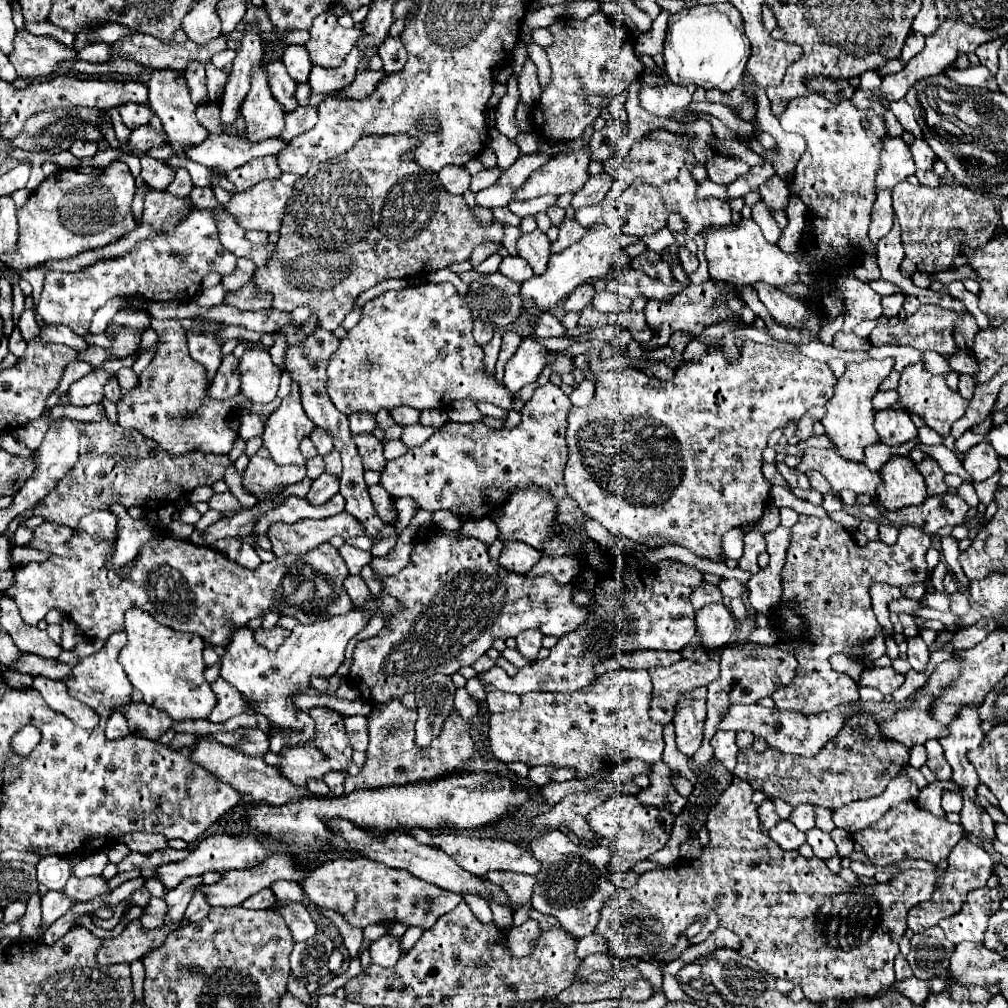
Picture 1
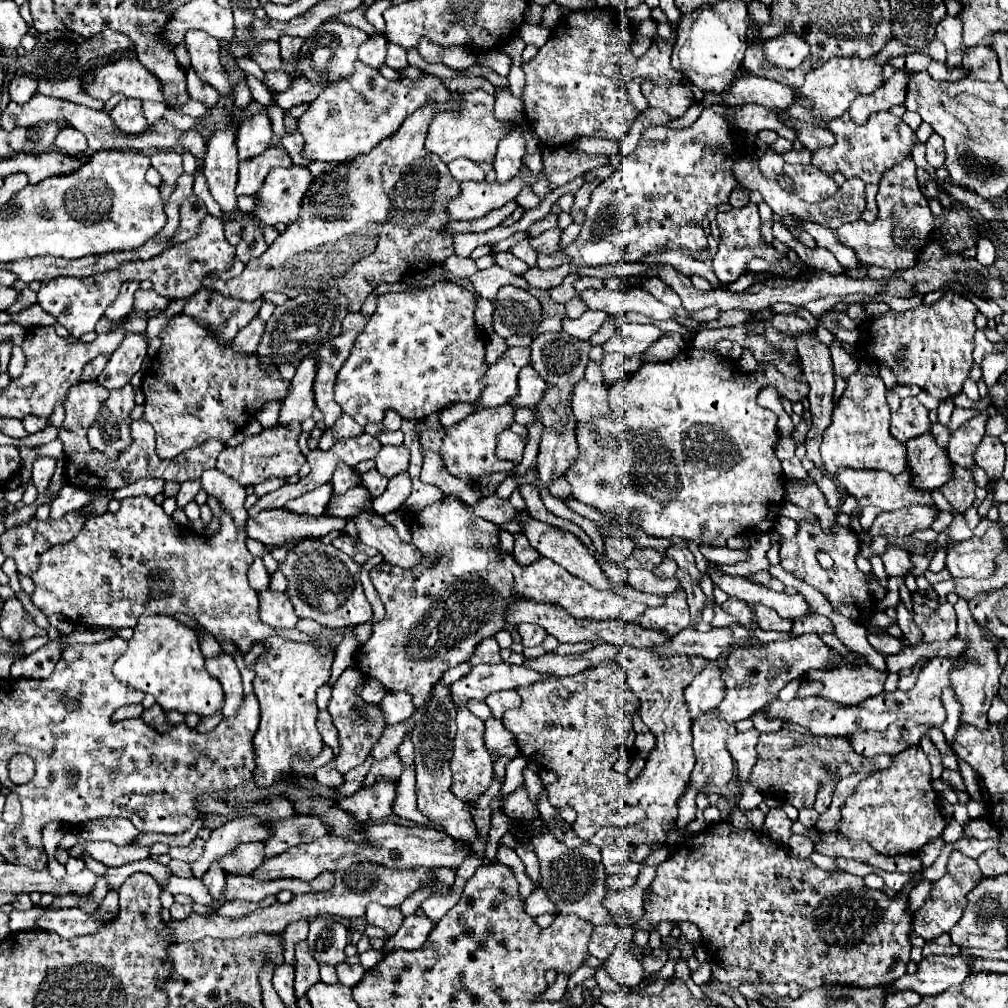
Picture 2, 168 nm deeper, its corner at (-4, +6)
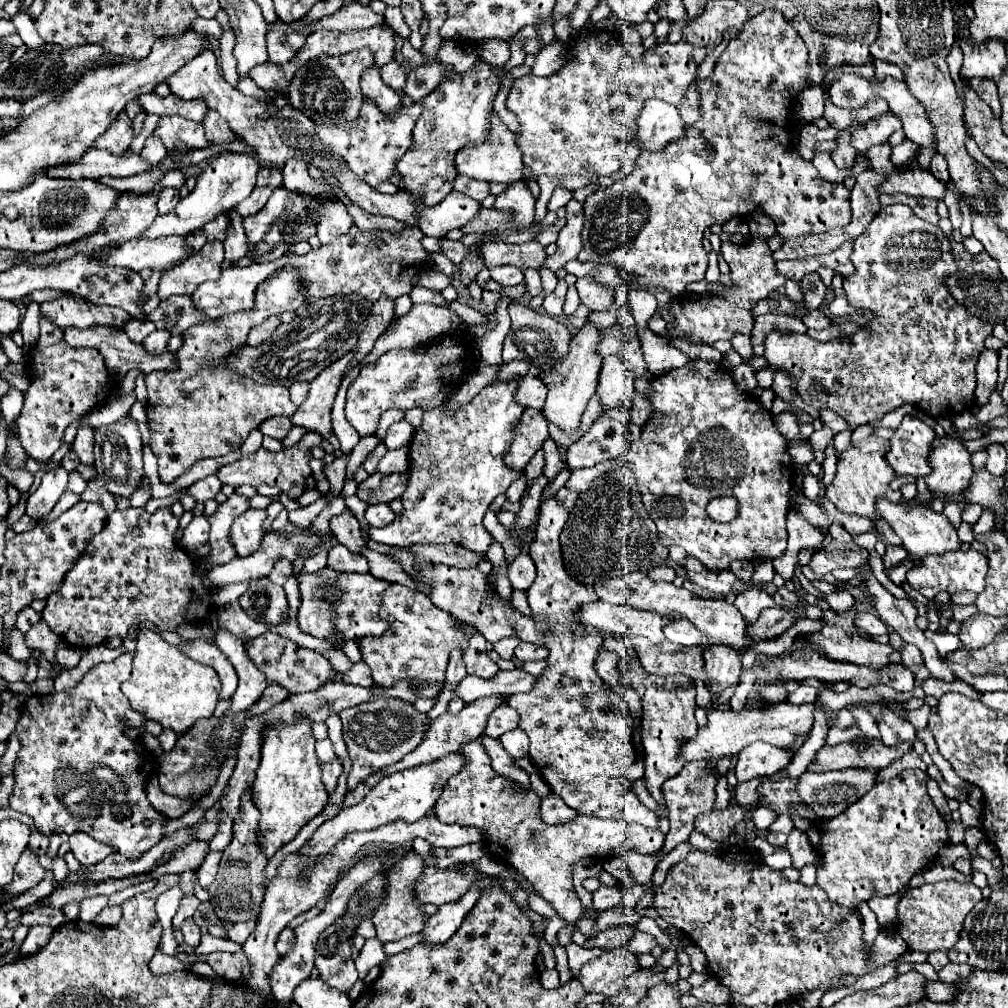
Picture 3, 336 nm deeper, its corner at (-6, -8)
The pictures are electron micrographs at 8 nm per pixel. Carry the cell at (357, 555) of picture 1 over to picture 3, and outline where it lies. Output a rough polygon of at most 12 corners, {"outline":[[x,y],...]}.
{"outline":[[342,544],[328,550],[328,568],[340,572],[368,572],[360,554]]}

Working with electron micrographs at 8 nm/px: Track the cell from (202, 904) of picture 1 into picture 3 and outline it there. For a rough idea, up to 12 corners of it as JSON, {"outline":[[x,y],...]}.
{"outline":[[208,852],[198,868],[200,886],[208,888],[216,876],[222,852]]}

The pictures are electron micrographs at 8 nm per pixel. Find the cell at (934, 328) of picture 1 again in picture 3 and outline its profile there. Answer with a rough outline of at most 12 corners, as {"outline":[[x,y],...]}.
{"outline":[[906,204],[854,240],[848,338],[766,336],[774,370],[854,428],[974,406],[992,326]]}

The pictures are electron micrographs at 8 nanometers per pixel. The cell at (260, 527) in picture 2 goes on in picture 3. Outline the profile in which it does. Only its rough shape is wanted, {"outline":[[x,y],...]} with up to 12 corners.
{"outline":[[248,508],[230,528],[238,556],[258,550],[266,510]]}

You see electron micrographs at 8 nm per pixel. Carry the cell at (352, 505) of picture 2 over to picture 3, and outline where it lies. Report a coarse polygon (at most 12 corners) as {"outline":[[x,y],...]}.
{"outline":[[390,504],[368,506],[366,520],[374,528],[384,528],[396,514]]}

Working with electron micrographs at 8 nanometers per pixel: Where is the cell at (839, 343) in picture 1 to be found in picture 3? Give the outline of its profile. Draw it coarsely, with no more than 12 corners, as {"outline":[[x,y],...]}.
{"outline":[[822,310],[808,312],[802,322],[806,328],[824,330],[832,322]]}

